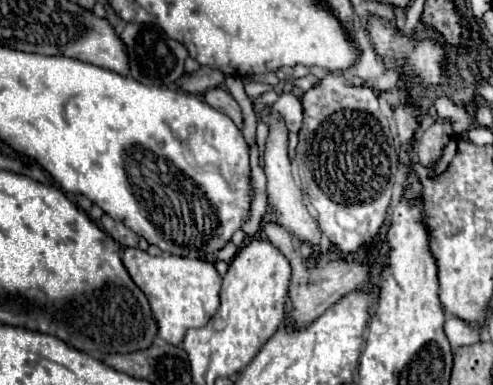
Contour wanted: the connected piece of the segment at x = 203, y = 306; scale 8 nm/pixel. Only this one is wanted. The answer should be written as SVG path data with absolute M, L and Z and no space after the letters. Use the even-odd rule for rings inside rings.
M124 248L122 262L132 282L146 294L158 322L158 336L166 342L180 344L186 330L204 326L216 314L222 278L212 262L174 254L150 256L140 248Z

